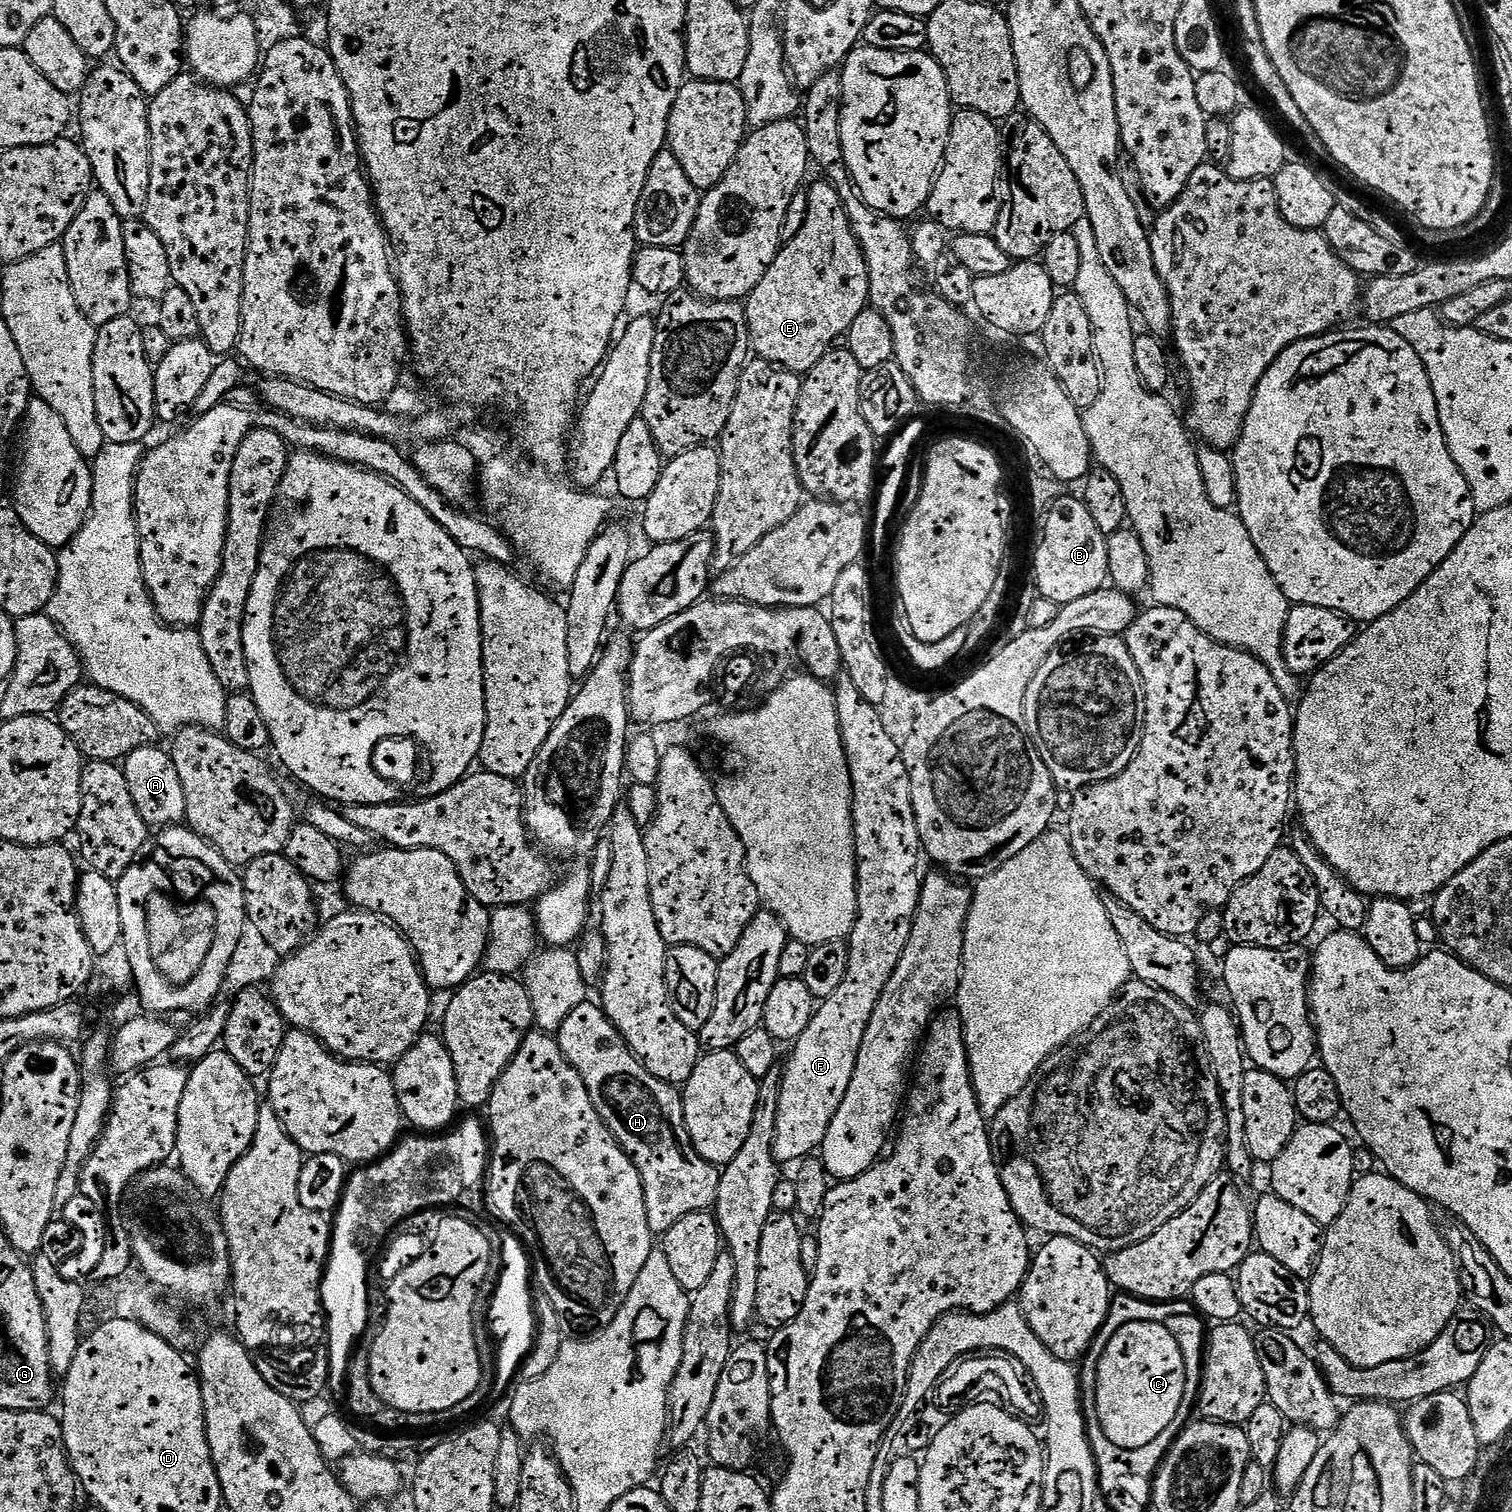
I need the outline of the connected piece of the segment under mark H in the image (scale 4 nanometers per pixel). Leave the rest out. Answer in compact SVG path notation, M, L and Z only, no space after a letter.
M585 1002L577 1006L563 1022L558 1033L560 1048L564 1057L572 1063L574 1070L586 1082L586 1090L604 1120L604 1125L612 1131L612 1137L624 1148L624 1153L634 1162L644 1187L646 1218L650 1222L653 1234L669 1232L674 1222L682 1222L686 1214L707 1212L716 1203L721 1169L715 1164L706 1162L692 1144L686 1130L684 1117L684 1098L679 1087L654 1078L644 1063L633 1054L622 1034L608 1020L599 1003Z

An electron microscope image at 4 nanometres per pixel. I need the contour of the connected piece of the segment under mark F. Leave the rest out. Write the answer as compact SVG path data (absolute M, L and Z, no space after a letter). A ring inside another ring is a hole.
M847 674L841 675L835 681L834 691L840 733L848 755L852 779L858 914L852 933L846 941L850 954L850 966L846 966L846 978L842 978L842 986L838 986L834 994L830 994L819 1003L810 1025L794 1042L794 1050L781 1073L774 1150L776 1160L782 1164L784 1162L794 1164L807 1159L825 1140L830 1122L833 1121L849 1089L854 1066L857 1065L858 1050L861 1049L862 1038L865 1037L866 1026L874 1014L874 1008L878 1006L878 998L882 998L882 990L886 990L886 982L890 982L902 958L902 950L906 950L906 942L910 942L910 930L914 926L922 883L922 871L920 872L922 845L918 834L918 822L914 818L910 774L901 745L896 744L894 738L890 738L890 734L886 734L886 726L882 726L878 710L870 706L870 702L866 702L866 697L858 691L858 686L854 686L854 682Z

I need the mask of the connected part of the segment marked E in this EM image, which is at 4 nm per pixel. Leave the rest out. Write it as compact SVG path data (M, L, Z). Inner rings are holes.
M820 178L817 184L810 184L806 188L808 209L802 230L781 247L762 282L758 282L746 297L751 351L759 359L797 374L806 374L827 352L832 351L839 341L836 339L847 334L854 318L858 318L858 314L862 314L870 304L866 258L844 209L844 199L827 179Z

